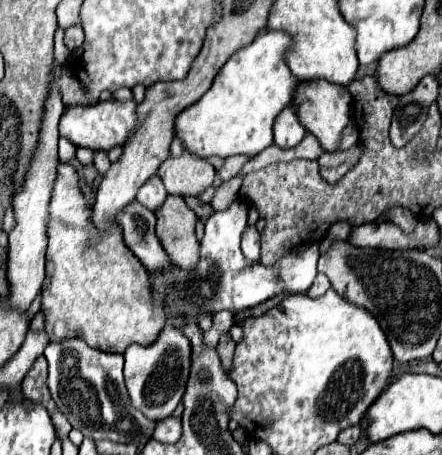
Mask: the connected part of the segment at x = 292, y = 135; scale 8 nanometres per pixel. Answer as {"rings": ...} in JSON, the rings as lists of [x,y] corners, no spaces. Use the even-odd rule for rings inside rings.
{"rings":[[[288,106],[278,114],[274,122],[274,144],[280,148],[294,148],[306,136],[306,128],[300,124],[294,106]]]}

